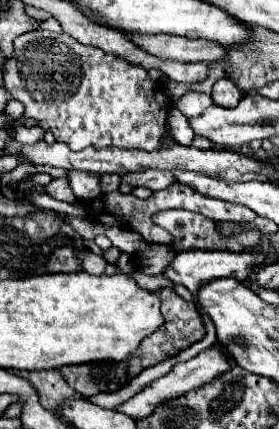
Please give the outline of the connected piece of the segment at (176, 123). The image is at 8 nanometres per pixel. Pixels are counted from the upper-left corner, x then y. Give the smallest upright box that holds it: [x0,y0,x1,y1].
[168,108,194,146]

